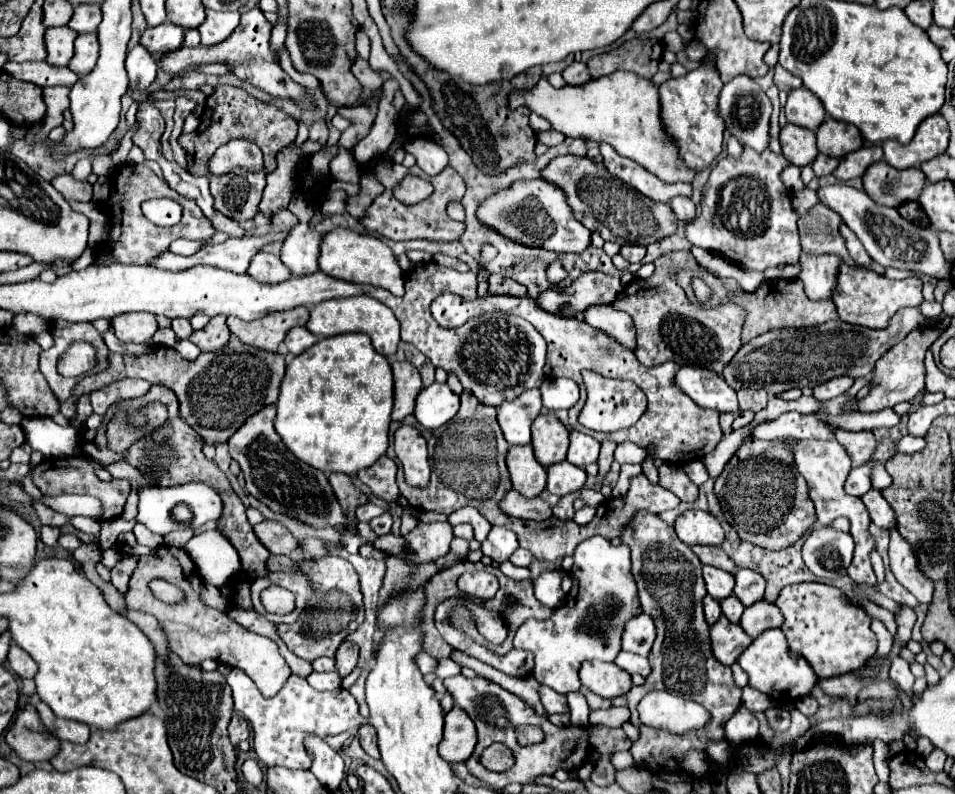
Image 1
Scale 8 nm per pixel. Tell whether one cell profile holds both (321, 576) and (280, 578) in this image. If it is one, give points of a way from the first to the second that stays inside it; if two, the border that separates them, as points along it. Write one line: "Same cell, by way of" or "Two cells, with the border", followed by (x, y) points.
Two cells, with the border (270, 572), (284, 571), (291, 573), (301, 572), (302, 574), (305, 574), (309, 578), (309, 581), (311, 581), (312, 583), (316, 595), (315, 598)

